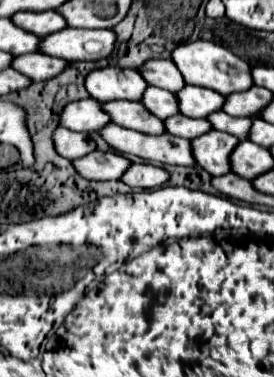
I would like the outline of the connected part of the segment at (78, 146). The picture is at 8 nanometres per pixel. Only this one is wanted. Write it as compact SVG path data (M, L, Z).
M58 128L54 140L56 140L56 150L68 160L82 158L96 150L96 142L92 142L86 134L80 134L68 128Z

